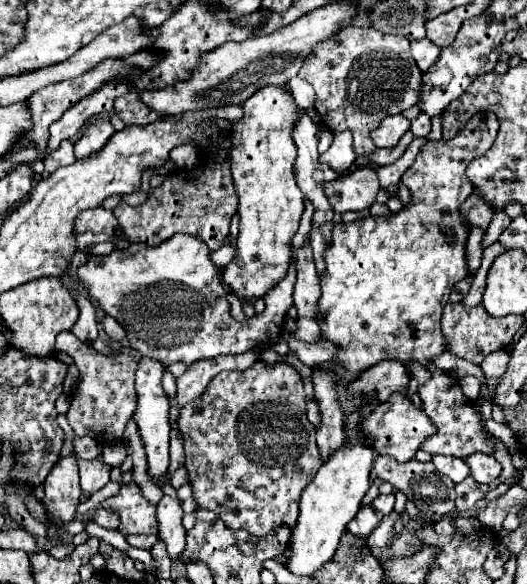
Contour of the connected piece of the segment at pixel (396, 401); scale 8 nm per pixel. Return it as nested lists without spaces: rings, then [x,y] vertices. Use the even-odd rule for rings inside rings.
[[[393,395],[389,403],[379,405],[377,411],[373,411],[363,419],[361,431],[371,441],[371,447],[377,455],[389,455],[395,457],[399,463],[405,463],[413,459],[421,443],[435,433],[435,425],[433,421],[429,421],[425,411],[421,407],[415,407],[405,395]]]

